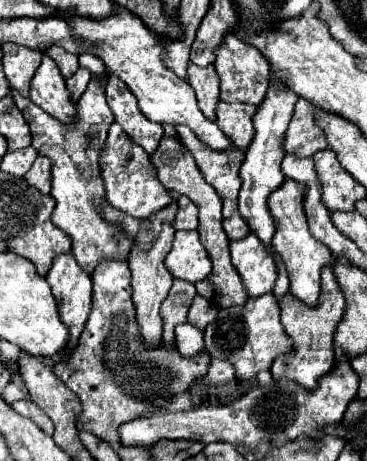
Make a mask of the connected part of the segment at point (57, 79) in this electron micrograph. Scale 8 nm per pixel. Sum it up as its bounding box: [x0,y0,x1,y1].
[30,54,76,122]

